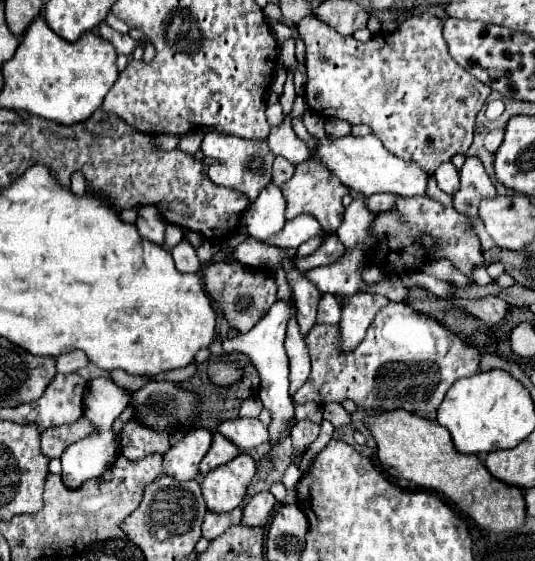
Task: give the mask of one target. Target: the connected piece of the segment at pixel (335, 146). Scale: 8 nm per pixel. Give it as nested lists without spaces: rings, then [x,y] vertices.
[[[310,110],[304,114],[304,126],[318,140],[318,152],[316,152],[318,158],[350,190],[356,190],[366,198],[380,192],[396,196],[426,196],[428,174],[420,166],[416,166],[416,162],[408,162],[390,154],[374,134],[362,138],[354,138],[352,134],[348,134],[338,140],[328,140],[324,132],[324,120],[318,114],[312,114]]]

